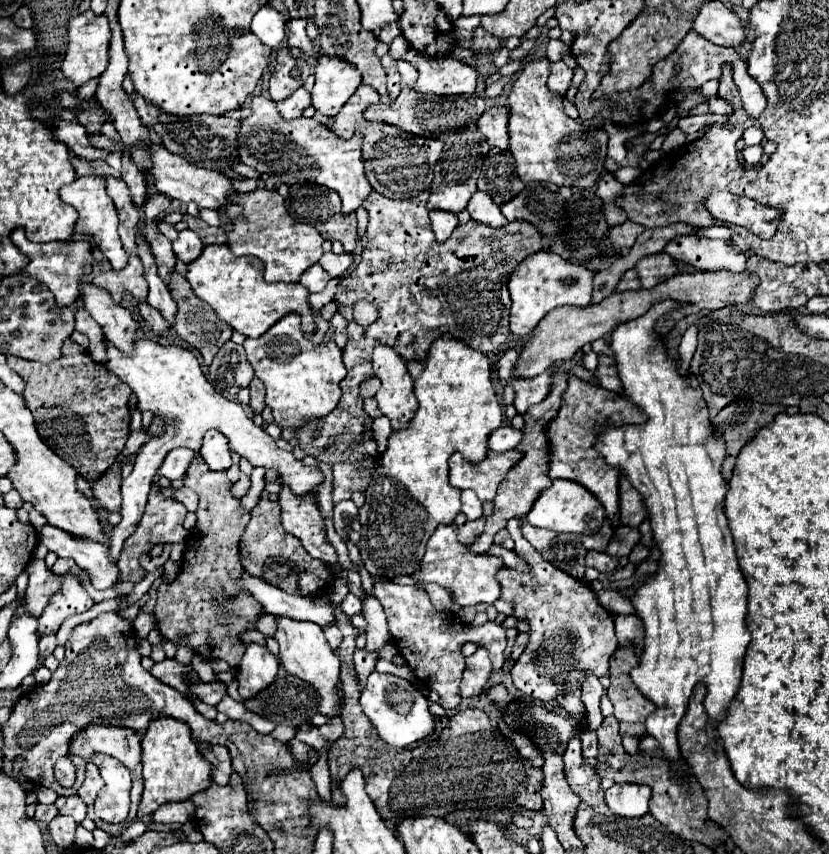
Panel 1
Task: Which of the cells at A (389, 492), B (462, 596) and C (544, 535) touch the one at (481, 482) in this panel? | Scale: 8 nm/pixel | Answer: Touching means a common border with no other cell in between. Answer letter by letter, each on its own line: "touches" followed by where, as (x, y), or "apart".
A: touches (464, 460)
B: apart
C: apart

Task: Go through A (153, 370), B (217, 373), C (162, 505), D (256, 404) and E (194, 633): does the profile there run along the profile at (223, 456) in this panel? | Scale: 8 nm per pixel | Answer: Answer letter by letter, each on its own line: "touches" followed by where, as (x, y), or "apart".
A: touches (220, 432)
B: apart
C: apart
D: apart
E: touches (207, 466)

